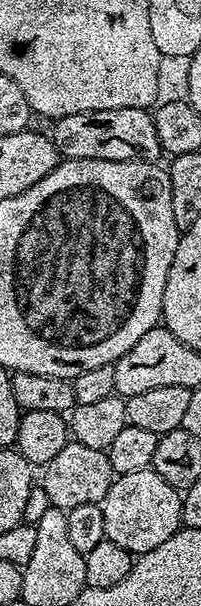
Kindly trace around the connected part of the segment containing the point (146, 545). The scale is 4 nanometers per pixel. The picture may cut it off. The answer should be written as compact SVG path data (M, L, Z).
M151 467L120 475L101 500L105 539L125 548L132 555L155 551L159 543L171 539L181 524L181 493Z

